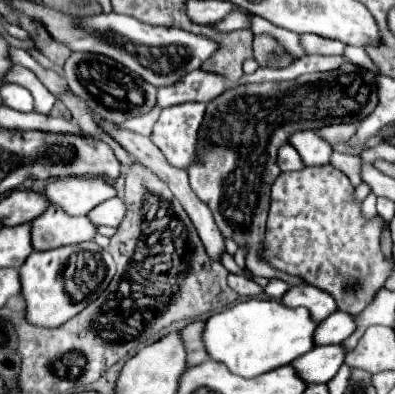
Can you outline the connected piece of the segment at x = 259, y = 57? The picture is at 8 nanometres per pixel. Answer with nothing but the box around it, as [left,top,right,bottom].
[254,34,290,66]

